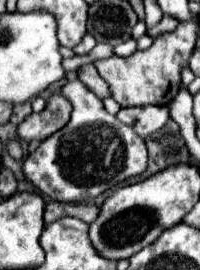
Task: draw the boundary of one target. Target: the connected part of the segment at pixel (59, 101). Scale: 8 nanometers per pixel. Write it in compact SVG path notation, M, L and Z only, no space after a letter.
M53 94L43 112L27 116L17 126L17 136L25 142L33 142L33 140L43 142L47 140L49 134L61 130L69 122L69 116L71 116L71 104L63 96Z

